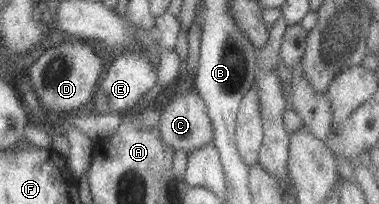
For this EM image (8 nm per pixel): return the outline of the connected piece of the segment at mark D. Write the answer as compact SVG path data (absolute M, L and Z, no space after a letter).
M67 42L67 45L51 45L41 57L37 57L27 75L42 111L54 115L71 114L91 101L106 65L87 44L75 42L69 45Z

